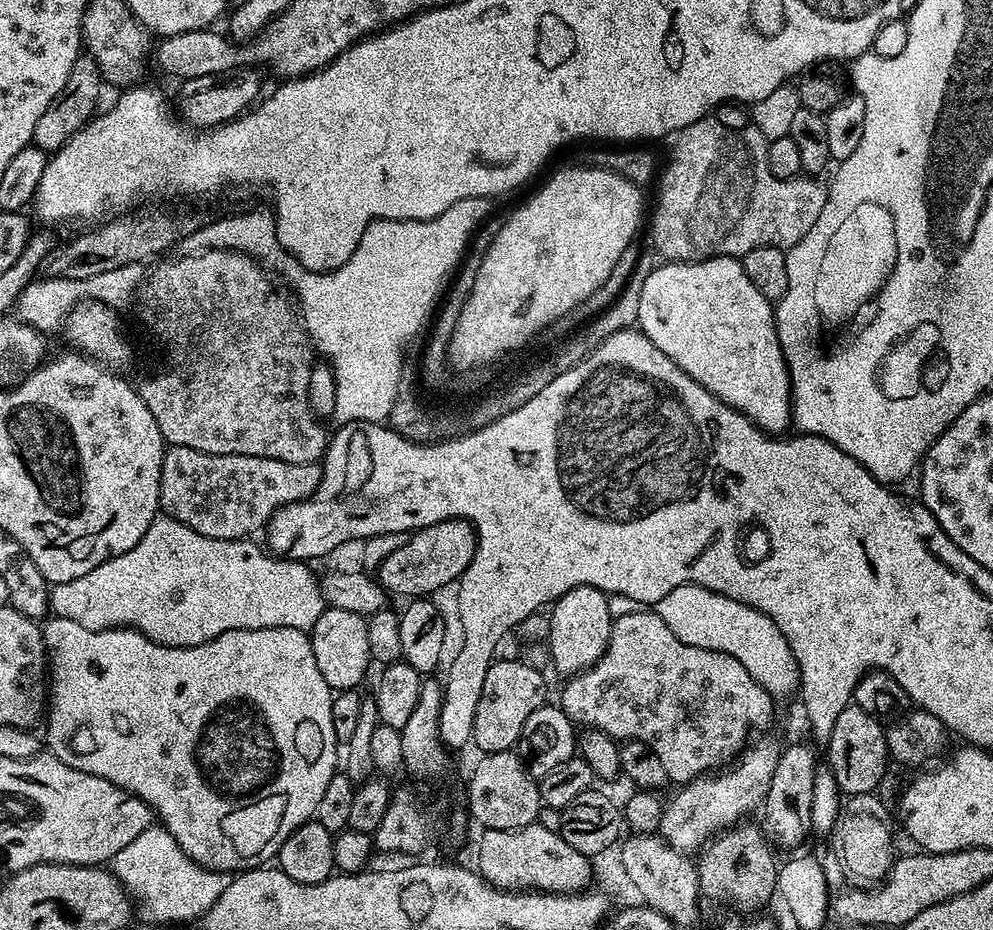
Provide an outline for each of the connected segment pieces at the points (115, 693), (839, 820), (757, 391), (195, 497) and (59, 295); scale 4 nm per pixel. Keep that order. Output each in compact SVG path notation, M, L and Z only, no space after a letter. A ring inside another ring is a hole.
M58 615L45 619L42 624L42 631L44 633L46 664L50 669L50 703L46 708L46 725L48 724L47 751L62 762L66 762L66 766L70 766L74 770L82 770L86 774L94 774L98 778L106 778L106 782L114 782L114 786L118 786L127 792L133 792L138 799L145 800L148 807L152 809L155 819L172 835L174 842L178 842L178 846L182 846L182 850L191 860L198 862L203 868L209 868L215 872L225 874L239 874L247 872L250 868L263 868L269 862L277 859L280 847L299 827L302 827L302 825L315 817L318 804L322 800L322 794L326 791L326 786L329 785L332 776L338 772L338 752L336 756L338 741L334 734L334 722L330 718L334 692L333 689L328 687L326 678L322 678L322 670L318 670L318 662L314 662L312 638L305 629L255 628L254 630L230 630L226 634L218 634L218 638L214 638L210 642L199 644L198 646L190 646L189 648L171 648L165 644L159 644L150 638L146 638L134 628L111 628L101 632L86 630L86 626L78 626L78 622L70 622L70 618L62 618Z
M875 793L849 797L839 810L834 826L828 833L833 854L838 858L846 873L859 883L880 882L888 875L894 863L892 856L892 818L885 804Z
M715 256L712 260L695 260L692 264L682 264L679 262L661 263L661 268L656 268L640 284L640 297L636 300L636 320L639 331L644 333L670 362L674 362L694 382L698 382L710 394L714 394L722 402L729 404L734 410L738 410L747 420L758 425L764 432L769 434L784 434L789 431L792 424L792 379L788 373L788 364L784 361L780 339L776 333L776 314L773 305L750 283L750 278L746 278L746 270L739 259L731 256Z
M171 446L164 453L164 462L162 464L162 482L160 483L160 506L163 515L174 518L190 530L202 534L206 538L215 540L242 540L255 537L255 532L265 527L268 521L272 519L277 508L284 508L288 504L293 504L299 500L307 500L314 494L314 490L320 485L322 468L319 463L314 464L295 464L294 462L278 462L274 458L258 458L257 456L243 456L242 454L206 454L198 450L190 450L190 446Z
M122 264L114 270L106 270L106 274L98 274L89 280L62 280L59 278L37 278L26 286L24 293L20 295L14 309L15 315L26 324L31 324L42 333L51 334L65 327L68 315L72 313L77 304L99 302L117 310L123 309L123 304L128 299L135 297L138 285L141 283L142 270L140 264Z

